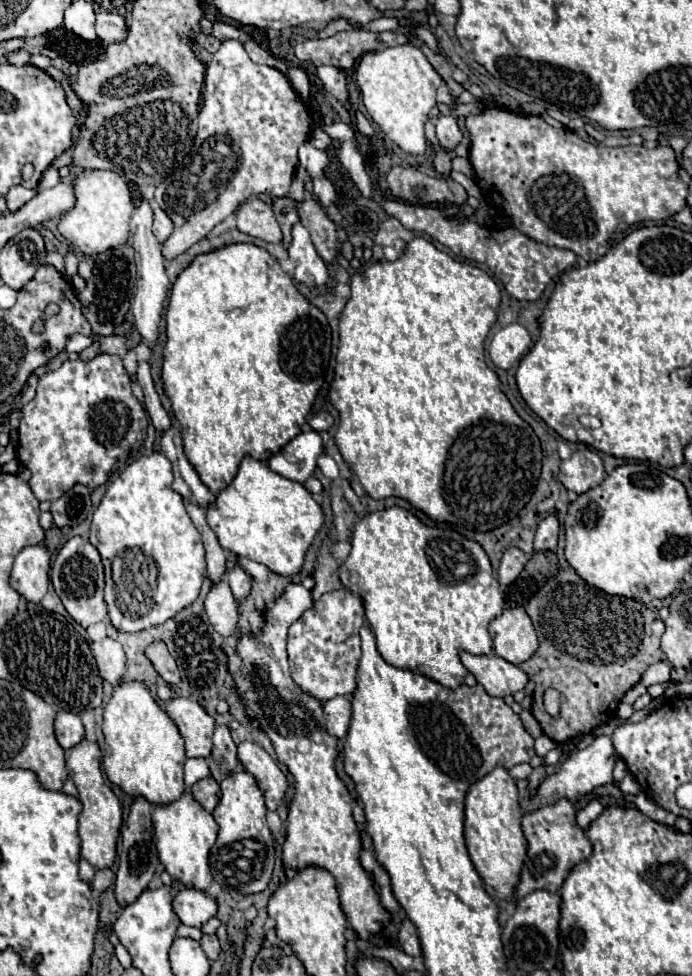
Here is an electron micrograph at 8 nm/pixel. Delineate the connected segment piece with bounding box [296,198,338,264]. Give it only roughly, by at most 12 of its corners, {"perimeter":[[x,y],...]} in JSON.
{"perimeter":[[312,198],[298,202],[300,222],[330,264],[338,244],[334,222]]}

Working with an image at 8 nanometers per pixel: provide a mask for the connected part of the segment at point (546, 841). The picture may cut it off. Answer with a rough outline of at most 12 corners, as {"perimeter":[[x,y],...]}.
{"perimeter":[[558,798],[524,814],[528,840],[512,900],[558,892],[592,854],[576,808]]}

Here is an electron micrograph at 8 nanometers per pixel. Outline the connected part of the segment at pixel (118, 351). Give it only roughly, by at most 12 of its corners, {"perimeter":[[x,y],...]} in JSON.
{"perimeter":[[124,336],[100,338],[102,352],[124,356],[126,338]]}

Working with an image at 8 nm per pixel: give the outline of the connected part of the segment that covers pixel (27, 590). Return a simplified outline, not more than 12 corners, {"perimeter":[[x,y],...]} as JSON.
{"perimeter":[[26,546],[10,584],[36,604],[50,586],[48,548]]}

